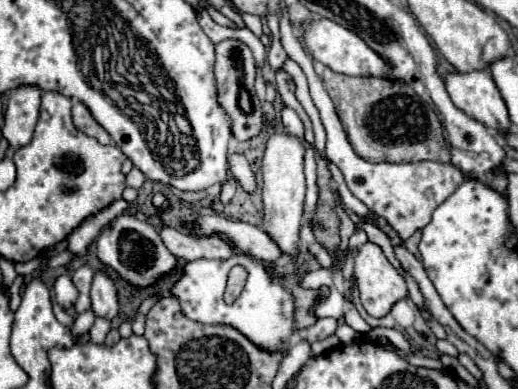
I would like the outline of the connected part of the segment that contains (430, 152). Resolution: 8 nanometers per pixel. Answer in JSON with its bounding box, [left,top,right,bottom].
[324,67,450,163]

